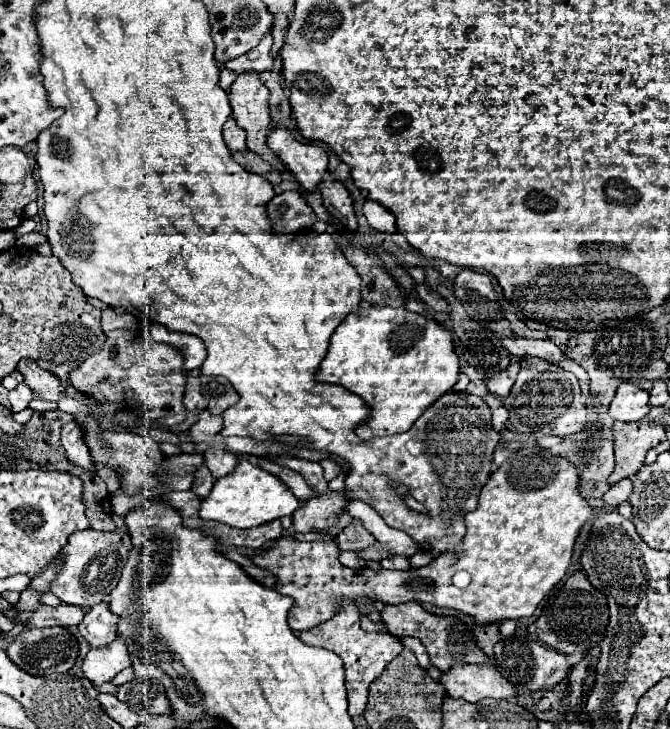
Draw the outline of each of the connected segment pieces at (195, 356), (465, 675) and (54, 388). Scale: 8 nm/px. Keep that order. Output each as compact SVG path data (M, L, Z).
M157 323L151 327L151 335L153 335L155 341L169 343L169 345L173 345L173 347L177 347L181 351L181 355L183 355L183 371L197 369L205 361L205 345L195 335L173 333L173 331L167 331L167 327L157 325Z
M489 661L469 665L469 663L453 663L449 671L441 673L439 683L445 687L451 699L465 699L475 703L485 697L493 699L513 699L513 685L501 677L497 667Z
M21 359L17 363L17 371L23 375L25 385L31 387L31 391L39 393L41 399L45 399L45 401L59 401L61 397L65 397L59 379L53 373L41 369L35 361Z

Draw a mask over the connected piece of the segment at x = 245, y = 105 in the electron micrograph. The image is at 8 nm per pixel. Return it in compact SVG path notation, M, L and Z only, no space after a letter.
M255 73L237 75L229 99L237 125L247 133L247 149L255 151L277 171L285 173L287 167L283 167L283 163L279 163L279 157L275 157L265 145L265 137L269 133L267 129L271 127L271 115L269 115L269 89L261 81L261 77Z

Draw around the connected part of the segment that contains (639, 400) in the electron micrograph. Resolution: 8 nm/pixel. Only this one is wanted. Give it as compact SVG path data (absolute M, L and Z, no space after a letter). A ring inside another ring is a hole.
M623 381L619 385L609 407L609 415L617 421L639 421L649 411L649 393L631 381Z

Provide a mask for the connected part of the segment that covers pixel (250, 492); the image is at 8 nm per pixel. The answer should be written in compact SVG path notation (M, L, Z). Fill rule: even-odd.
M241 459L231 475L215 481L209 497L201 503L199 517L205 521L225 523L235 529L251 529L283 515L293 515L299 505L299 499L295 499L295 495L283 483L279 483L275 475L263 471L257 465L251 465L247 459Z

